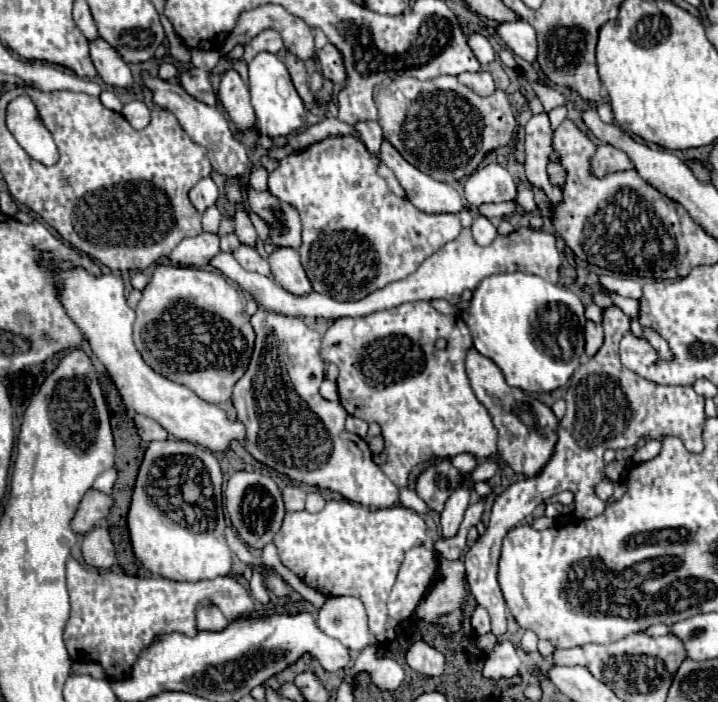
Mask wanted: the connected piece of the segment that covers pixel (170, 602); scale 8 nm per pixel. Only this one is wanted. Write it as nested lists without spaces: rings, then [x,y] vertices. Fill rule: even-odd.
[[[76,560],[66,564],[66,580],[70,594],[70,620],[64,630],[64,644],[74,662],[98,662],[108,674],[108,680],[122,678],[144,650],[162,632],[196,634],[184,630],[184,622],[194,620],[194,610],[200,602],[216,602],[226,619],[254,612],[258,606],[248,588],[236,576],[220,576],[202,582],[172,582],[166,578],[138,578],[124,572],[98,572]]]

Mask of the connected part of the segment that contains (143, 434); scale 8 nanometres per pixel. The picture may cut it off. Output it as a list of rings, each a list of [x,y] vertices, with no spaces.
[[[136,414],[134,416],[134,424],[138,428],[138,434],[142,440],[146,442],[152,442],[152,440],[166,440],[168,438],[168,432],[152,418],[146,418],[146,416],[140,416]]]

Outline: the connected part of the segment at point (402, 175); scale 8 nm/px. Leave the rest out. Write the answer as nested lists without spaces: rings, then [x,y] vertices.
[[[386,140],[380,150],[382,162],[394,172],[396,180],[404,188],[408,200],[422,212],[426,214],[440,214],[440,212],[460,212],[464,208],[458,192],[444,184],[438,182],[426,174],[422,174],[418,168],[410,166],[394,146],[390,146]]]

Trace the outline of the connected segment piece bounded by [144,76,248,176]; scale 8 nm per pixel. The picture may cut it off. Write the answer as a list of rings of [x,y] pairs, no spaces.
[[[144,76],[144,84],[154,92],[154,104],[174,112],[180,126],[190,134],[190,138],[194,138],[194,142],[208,148],[208,156],[210,156],[214,170],[218,170],[222,176],[242,176],[242,172],[246,170],[246,164],[248,164],[246,148],[242,146],[240,140],[234,138],[234,134],[230,130],[230,122],[226,120],[226,116],[218,108],[208,106],[204,102],[198,102],[196,98],[186,94],[178,82],[166,82],[160,78]]]

